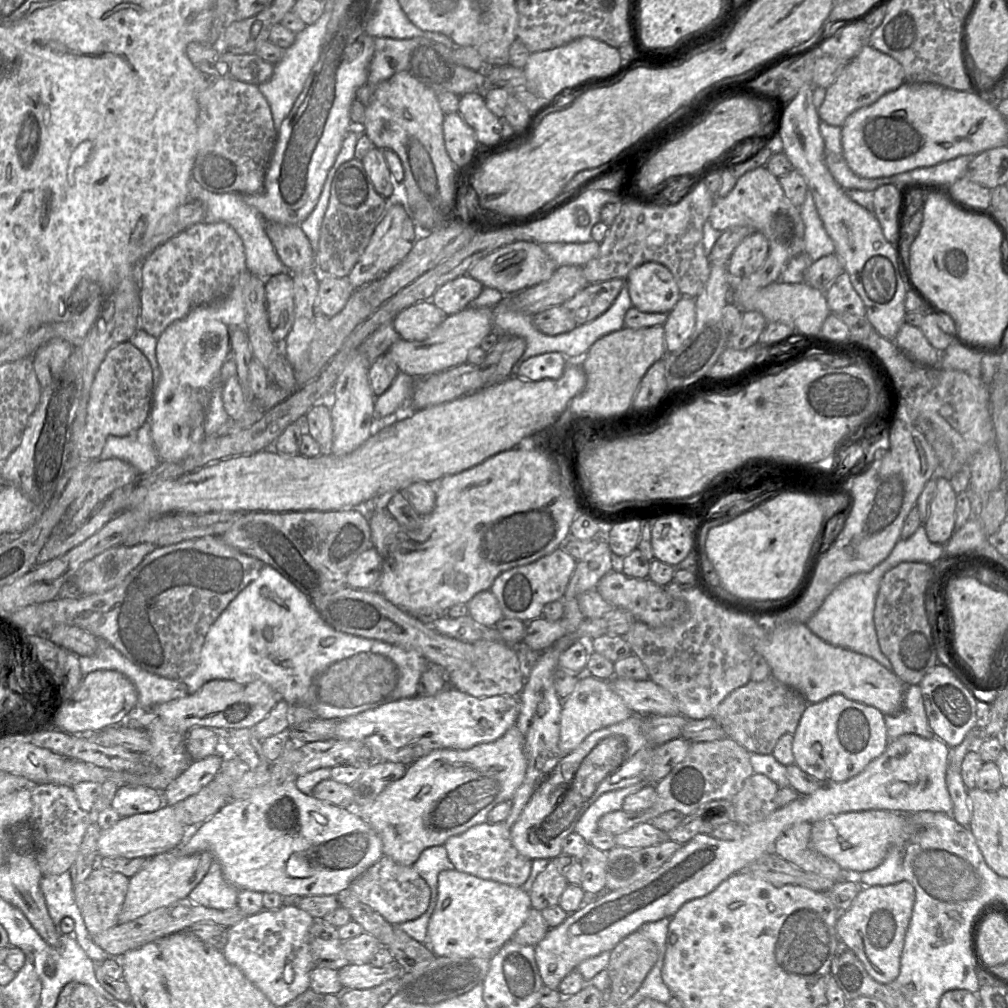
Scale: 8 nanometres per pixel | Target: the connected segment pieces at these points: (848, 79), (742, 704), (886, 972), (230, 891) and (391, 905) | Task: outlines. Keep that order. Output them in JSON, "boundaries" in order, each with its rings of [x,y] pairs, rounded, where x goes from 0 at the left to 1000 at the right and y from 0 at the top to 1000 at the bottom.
{"boundaries":[[[[859,45],[839,63],[832,76],[820,87],[817,100],[812,108],[813,119],[825,125],[835,126],[846,111],[868,102],[876,94],[892,87],[897,81],[898,72],[890,60]]],[[[767,671],[757,676],[743,676],[726,686],[707,705],[708,713],[724,732],[743,747],[762,749],[778,728],[789,726],[802,697],[799,692]]],[[[901,874],[857,880],[844,900],[831,910],[829,924],[833,933],[846,942],[861,966],[874,976],[885,975],[893,965],[894,946],[907,896],[908,882]]],[[[210,854],[200,873],[187,887],[192,897],[225,903],[235,900],[236,881],[227,876],[216,854]]],[[[380,848],[346,879],[343,887],[366,899],[389,918],[411,913],[425,901],[427,881],[410,859],[402,859]]]]}

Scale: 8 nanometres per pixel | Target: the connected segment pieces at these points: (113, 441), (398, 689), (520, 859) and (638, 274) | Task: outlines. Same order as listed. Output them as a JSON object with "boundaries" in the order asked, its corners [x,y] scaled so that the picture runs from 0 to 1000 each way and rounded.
{"boundaries":[[[[148,414],[147,418],[129,432],[123,434],[108,433],[106,435],[105,440],[99,451],[99,455],[105,456],[110,454],[117,454],[129,459],[139,470],[147,469],[159,461],[160,456],[155,448],[151,436]]],[[[264,560],[208,621],[199,643],[197,660],[189,670],[181,674],[167,674],[146,667],[101,633],[97,633],[95,647],[89,651],[78,651],[78,658],[83,671],[96,665],[113,665],[124,670],[136,685],[135,703],[149,703],[157,698],[190,689],[210,675],[258,675],[273,685],[278,693],[289,700],[302,699],[310,703],[317,713],[339,713],[389,695],[410,691],[414,689],[417,671],[427,660],[411,645],[331,625],[320,616],[305,590]]],[[[500,815],[470,818],[457,827],[447,829],[439,838],[452,863],[475,871],[517,880],[527,865],[528,853],[509,839],[506,821]]],[[[652,260],[629,266],[620,278],[627,304],[639,311],[663,312],[677,295],[665,268]]]]}

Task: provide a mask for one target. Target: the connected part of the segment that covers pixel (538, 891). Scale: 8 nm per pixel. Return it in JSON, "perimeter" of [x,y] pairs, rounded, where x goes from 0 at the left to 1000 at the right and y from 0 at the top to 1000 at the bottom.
{"perimeter":[[[546,853],[541,862],[532,870],[525,885],[527,900],[538,904],[553,898],[563,875],[550,853]]]}

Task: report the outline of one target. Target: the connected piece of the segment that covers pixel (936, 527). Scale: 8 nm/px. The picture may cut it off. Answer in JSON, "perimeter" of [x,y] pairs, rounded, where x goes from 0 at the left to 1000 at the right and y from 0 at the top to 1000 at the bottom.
{"perimeter":[[[936,472],[927,473],[929,473],[929,487],[917,522],[925,539],[938,540],[948,526],[949,490],[941,475]]]}

